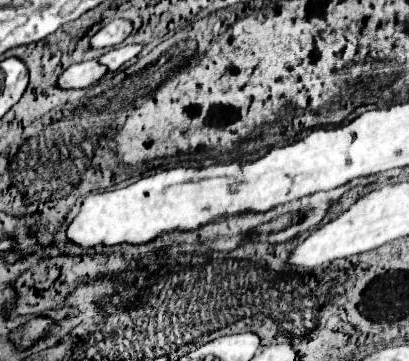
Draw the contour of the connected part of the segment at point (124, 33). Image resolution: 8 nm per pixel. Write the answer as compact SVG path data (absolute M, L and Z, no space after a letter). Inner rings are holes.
M117 18L109 24L105 24L93 38L91 38L91 46L93 48L113 48L117 44L121 44L129 34L133 32L133 22Z

